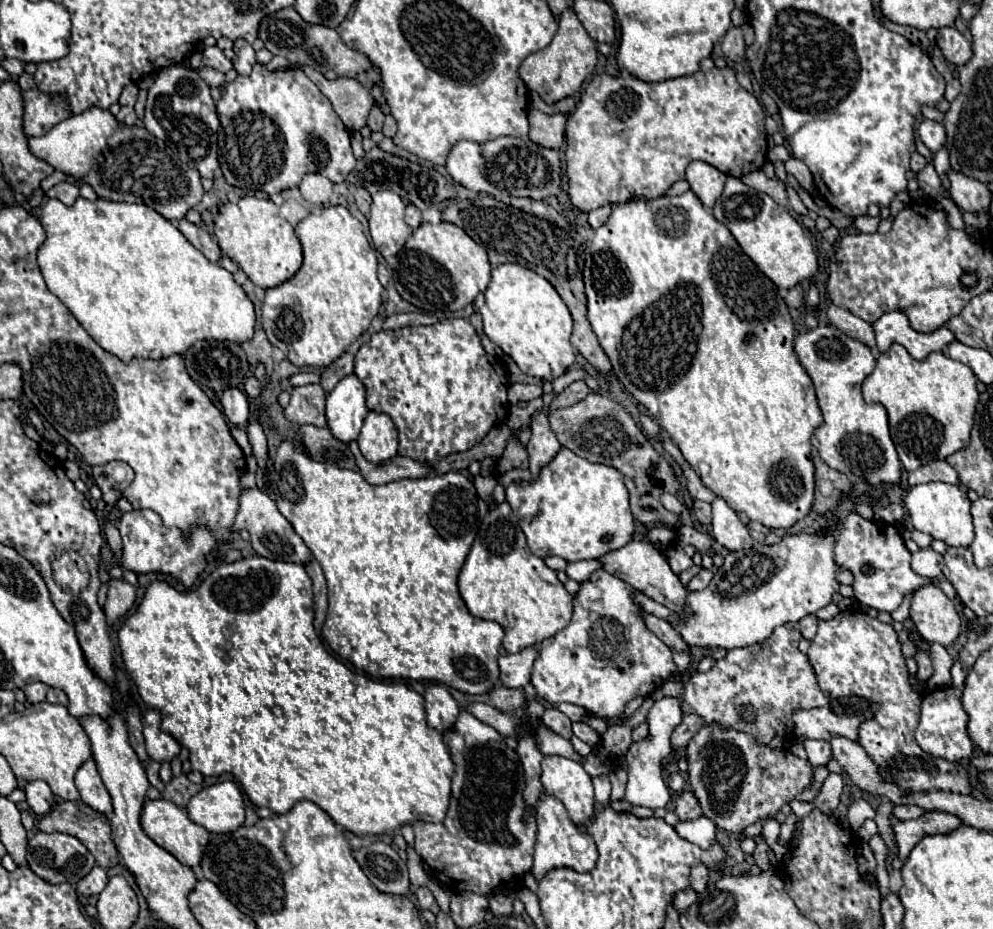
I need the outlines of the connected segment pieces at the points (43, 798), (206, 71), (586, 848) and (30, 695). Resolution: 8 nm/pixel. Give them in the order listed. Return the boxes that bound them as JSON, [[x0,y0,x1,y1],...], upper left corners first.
[[25,781,55,815],[199,67,225,87],[531,795,597,881],[23,683,49,703]]

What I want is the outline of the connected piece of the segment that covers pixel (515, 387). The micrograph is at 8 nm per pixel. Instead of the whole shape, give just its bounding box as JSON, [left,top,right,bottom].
[507,383,541,405]

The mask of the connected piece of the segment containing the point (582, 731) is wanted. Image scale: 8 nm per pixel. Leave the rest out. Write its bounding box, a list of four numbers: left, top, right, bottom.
[573,723,599,745]

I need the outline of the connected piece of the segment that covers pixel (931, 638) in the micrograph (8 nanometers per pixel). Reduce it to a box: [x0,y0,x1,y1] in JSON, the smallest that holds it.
[911,585,961,647]

